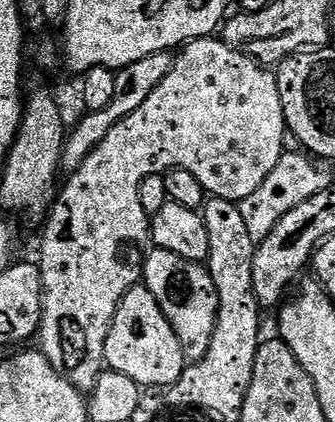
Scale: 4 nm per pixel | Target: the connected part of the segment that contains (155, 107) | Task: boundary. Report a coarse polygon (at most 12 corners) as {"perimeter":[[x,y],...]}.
{"perimeter":[[218,36],[61,187],[37,341],[83,392],[147,241],[140,188],[243,202],[287,149],[273,69]]}

